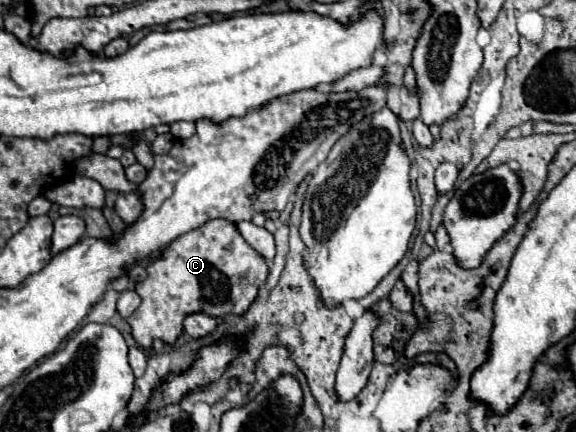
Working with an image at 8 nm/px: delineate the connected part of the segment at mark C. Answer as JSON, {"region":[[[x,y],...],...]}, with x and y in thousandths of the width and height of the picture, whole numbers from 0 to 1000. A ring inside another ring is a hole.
{"region":[[[370,507],[349,521],[345,530],[335,530],[311,553],[304,553],[269,604],[255,618],[255,646],[238,655],[234,674],[245,688],[245,706],[238,720],[220,734],[220,748],[227,752],[227,775],[238,789],[238,799],[259,808],[266,799],[266,785],[280,785],[286,799],[300,799],[311,775],[318,771],[318,738],[335,725],[356,725],[363,734],[391,734],[398,725],[422,729],[436,701],[446,688],[450,660],[464,646],[464,609],[460,600],[418,549],[411,535],[411,521],[394,507]]]}

